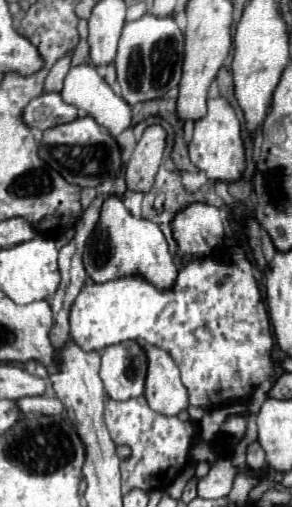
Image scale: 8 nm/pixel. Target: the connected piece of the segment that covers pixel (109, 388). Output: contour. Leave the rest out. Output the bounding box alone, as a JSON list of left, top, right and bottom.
[100,340,146,400]

